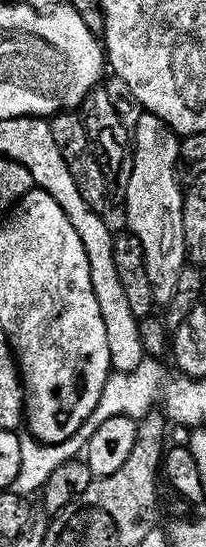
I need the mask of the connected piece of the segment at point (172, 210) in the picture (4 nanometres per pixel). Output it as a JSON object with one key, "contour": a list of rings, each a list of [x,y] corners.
{"contour":[[[144,112],[131,140],[134,144],[133,170],[123,198],[125,213],[129,216],[127,229],[137,236],[139,243],[143,243],[147,276],[151,278],[151,295],[155,295],[155,306],[164,307],[171,303],[178,290],[179,275],[187,266],[183,231],[185,195],[179,180],[182,138],[167,127],[163,119]]]}

